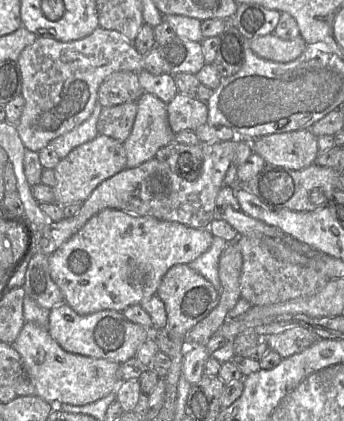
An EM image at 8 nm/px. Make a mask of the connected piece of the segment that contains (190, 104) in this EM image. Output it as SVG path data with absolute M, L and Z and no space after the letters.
M180 92L167 104L167 113L174 134L184 130L195 131L208 120L207 103Z

